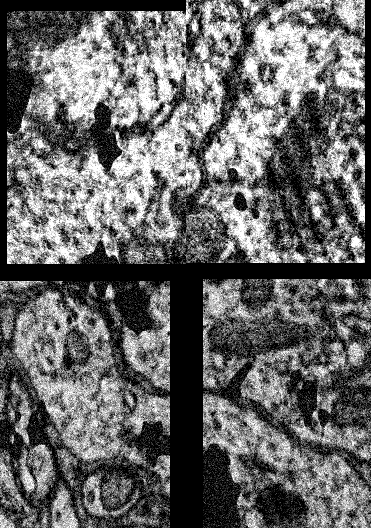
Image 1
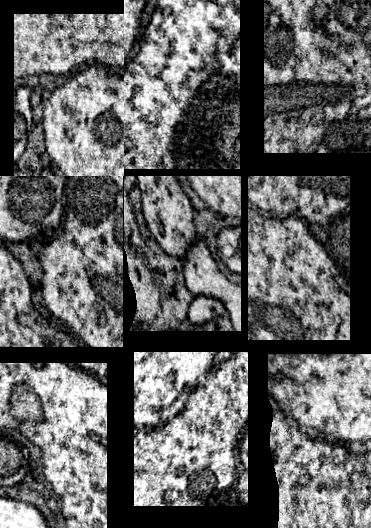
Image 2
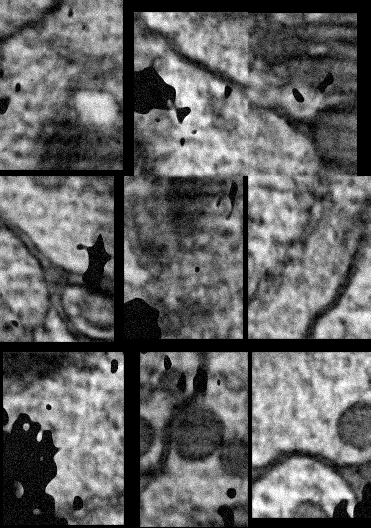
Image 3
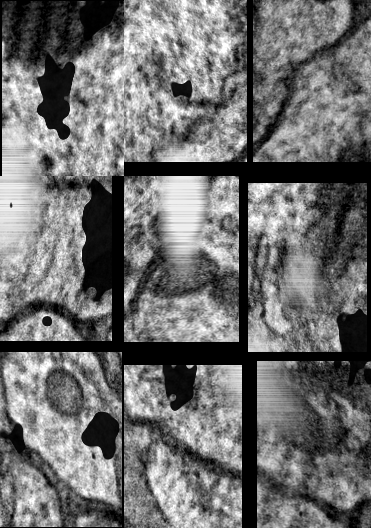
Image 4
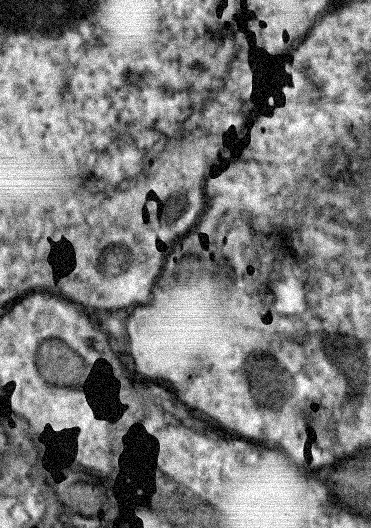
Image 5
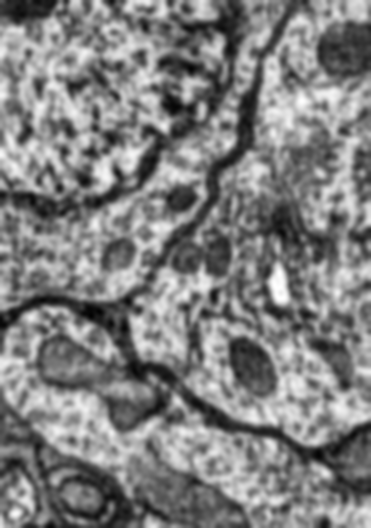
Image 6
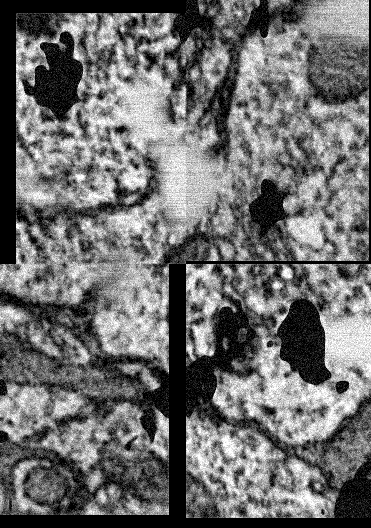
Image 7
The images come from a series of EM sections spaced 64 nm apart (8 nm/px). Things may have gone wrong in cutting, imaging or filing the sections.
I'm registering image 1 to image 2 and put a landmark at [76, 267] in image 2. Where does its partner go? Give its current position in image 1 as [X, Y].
[162, 328]

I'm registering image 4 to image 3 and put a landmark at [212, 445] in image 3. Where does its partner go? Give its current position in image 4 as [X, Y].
[201, 283]

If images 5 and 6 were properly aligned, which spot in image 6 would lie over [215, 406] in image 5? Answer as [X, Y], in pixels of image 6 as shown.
[211, 397]

